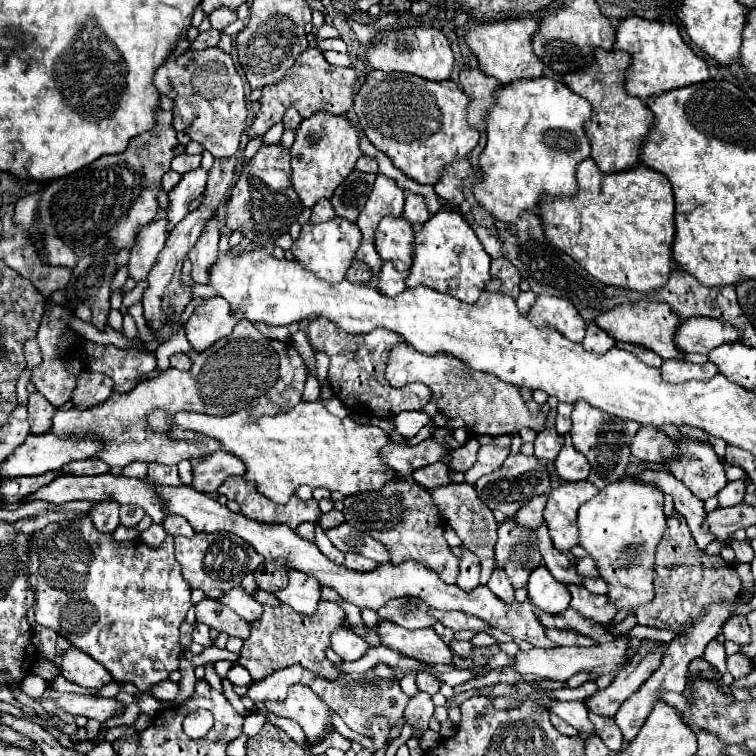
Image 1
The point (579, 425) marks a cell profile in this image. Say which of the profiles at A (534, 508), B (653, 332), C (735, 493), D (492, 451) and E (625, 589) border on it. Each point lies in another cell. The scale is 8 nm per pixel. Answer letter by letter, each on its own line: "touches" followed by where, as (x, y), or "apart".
A: apart
B: apart
C: apart
D: apart
E: touches (613, 482)

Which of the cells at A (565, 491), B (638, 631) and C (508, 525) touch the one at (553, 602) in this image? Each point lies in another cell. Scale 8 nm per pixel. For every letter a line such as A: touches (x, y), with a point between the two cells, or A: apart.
A: apart
B: apart
C: touches (530, 574)

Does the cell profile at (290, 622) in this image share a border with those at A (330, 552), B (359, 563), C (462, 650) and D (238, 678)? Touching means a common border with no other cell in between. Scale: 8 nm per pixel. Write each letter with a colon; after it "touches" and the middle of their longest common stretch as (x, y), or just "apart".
A: apart
B: apart
C: apart
D: touches (246, 670)

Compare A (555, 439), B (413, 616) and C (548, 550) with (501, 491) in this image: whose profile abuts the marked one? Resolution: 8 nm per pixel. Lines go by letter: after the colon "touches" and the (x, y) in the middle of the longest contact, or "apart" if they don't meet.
A: touches (543, 459)
B: apart
C: apart

